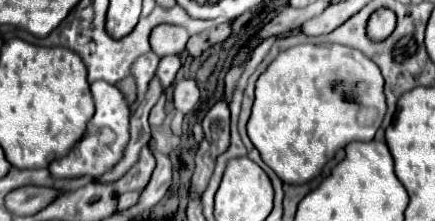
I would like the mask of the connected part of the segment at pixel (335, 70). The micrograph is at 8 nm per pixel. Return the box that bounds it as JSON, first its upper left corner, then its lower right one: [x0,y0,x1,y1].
[248,45,386,185]

